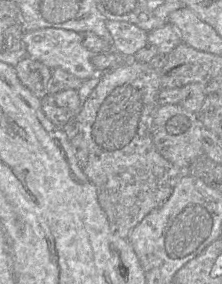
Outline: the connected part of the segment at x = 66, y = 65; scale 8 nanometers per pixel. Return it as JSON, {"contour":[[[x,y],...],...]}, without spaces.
{"contour":[[[42,28],[24,32],[22,41],[26,45],[28,56],[50,69],[61,68],[81,81],[91,79],[97,74],[91,62],[93,53],[82,45],[80,34],[75,31],[61,28]]]}

